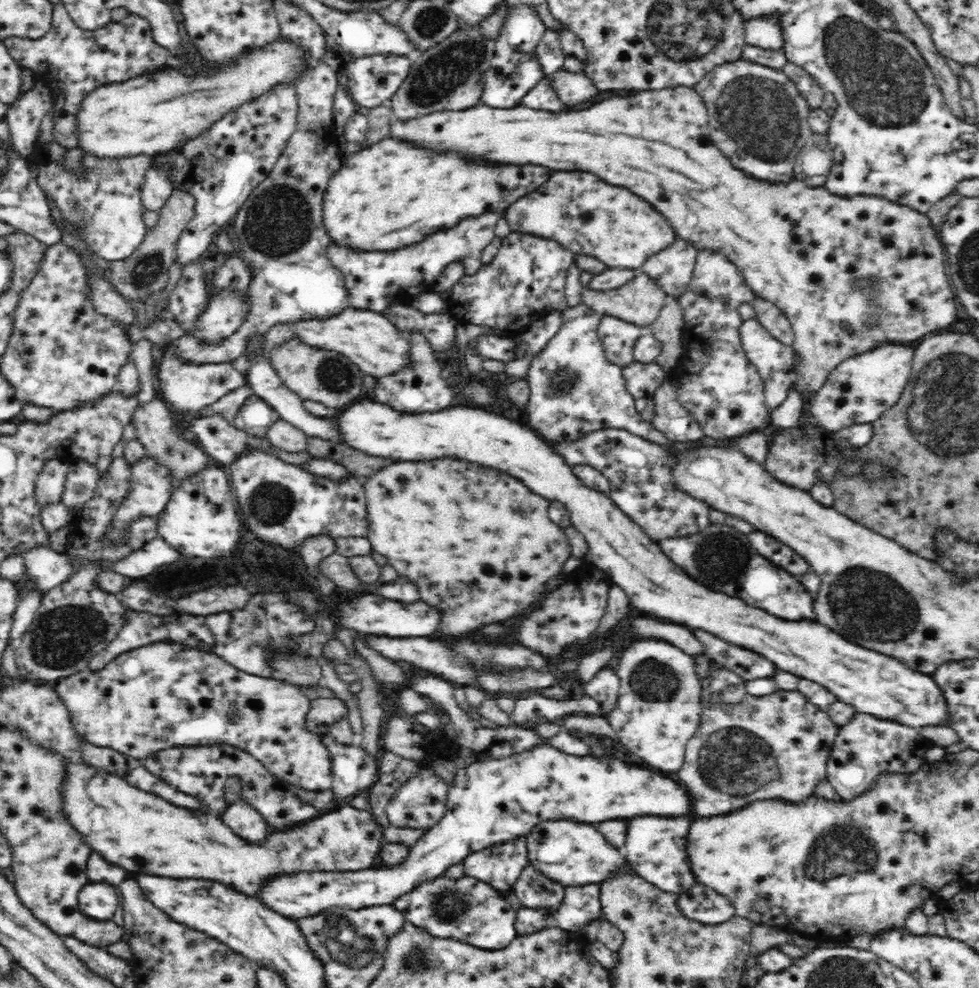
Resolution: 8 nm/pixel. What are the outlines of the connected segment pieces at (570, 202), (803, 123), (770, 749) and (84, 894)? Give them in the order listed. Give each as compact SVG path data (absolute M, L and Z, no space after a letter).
M554 172L538 188L504 210L510 230L558 241L575 255L588 254L612 268L636 268L679 238L668 220L628 188L612 186L590 172Z
M740 58L717 64L694 88L704 99L708 111L710 138L734 168L761 182L786 184L795 179L793 170L797 155L813 132L807 119L812 108L798 91L793 78L782 69Z
M778 689L760 697L746 694L738 704L708 703L702 710L700 728L686 744L682 766L676 772L678 783L686 788L692 810L698 816L736 812L750 800L783 800L786 804L800 804L816 795L818 783L827 781L826 768L840 728L827 710L812 704L797 690Z
M88 881L77 894L81 914L96 921L110 921L118 906L117 887L106 881Z

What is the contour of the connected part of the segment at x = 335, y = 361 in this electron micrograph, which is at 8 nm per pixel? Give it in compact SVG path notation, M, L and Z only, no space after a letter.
M293 337L288 342L276 346L269 361L282 382L302 400L318 400L324 406L340 408L352 402L354 398L367 394L363 387L364 372L341 352L314 348Z

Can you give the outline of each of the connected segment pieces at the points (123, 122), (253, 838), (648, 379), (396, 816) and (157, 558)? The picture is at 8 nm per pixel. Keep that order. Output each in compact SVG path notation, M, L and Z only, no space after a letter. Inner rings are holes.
M279 38L270 47L259 49L240 60L236 68L206 72L201 69L194 79L184 77L176 68L158 72L154 76L142 75L125 82L106 84L88 92L79 102L75 112L75 140L83 153L94 159L124 159L138 155L163 155L178 146L182 139L192 140L203 134L226 111L239 107L240 103L259 97L278 82L298 82L307 68L303 68L304 53L292 43Z
M243 800L228 805L220 819L232 828L238 838L250 844L262 845L268 832L272 832L262 815Z
M634 361L622 367L626 377L626 387L634 398L648 397L664 381L665 370L656 362L652 364Z
M422 772L396 790L385 808L389 824L428 830L446 814L448 788L446 788L444 780L440 780L436 775L434 772Z
M159 536L135 550L126 559L120 560L118 564L114 564L109 571L124 574L132 579L142 578L156 568L178 560L182 560L182 554Z

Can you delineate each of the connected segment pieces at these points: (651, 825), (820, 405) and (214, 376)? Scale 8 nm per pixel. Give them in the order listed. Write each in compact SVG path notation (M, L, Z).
M648 813L626 818L625 843L622 846L624 857L642 878L666 892L678 894L697 881L691 874L686 856L682 856L682 836L690 824L684 816L662 816Z
M886 342L856 356L846 357L832 369L820 390L807 401L806 411L815 426L837 431L843 426L871 423L893 405L911 379L914 348Z
M163 351L158 362L158 380L160 380L160 394L164 402L179 412L199 414L214 404L221 396L246 382L246 374L234 368L231 362L196 363L178 357L176 353Z

